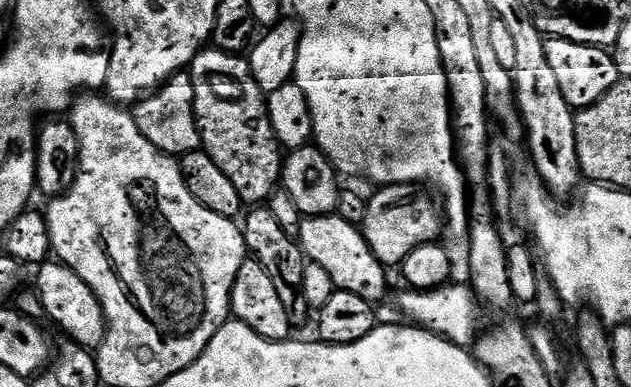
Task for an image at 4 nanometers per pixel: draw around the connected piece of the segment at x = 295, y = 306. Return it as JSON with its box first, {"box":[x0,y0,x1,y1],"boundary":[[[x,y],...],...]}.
{"box":[243,205,310,325],"boundary":[[[256,205],[251,208],[248,216],[243,216],[244,223],[244,246],[247,254],[270,273],[270,281],[274,281],[274,289],[278,293],[278,298],[282,300],[282,305],[290,317],[293,325],[300,325],[308,319],[310,308],[306,301],[306,293],[302,289],[302,280],[306,277],[306,256],[304,250],[295,238],[289,236],[278,220],[274,217],[268,205]]]}

